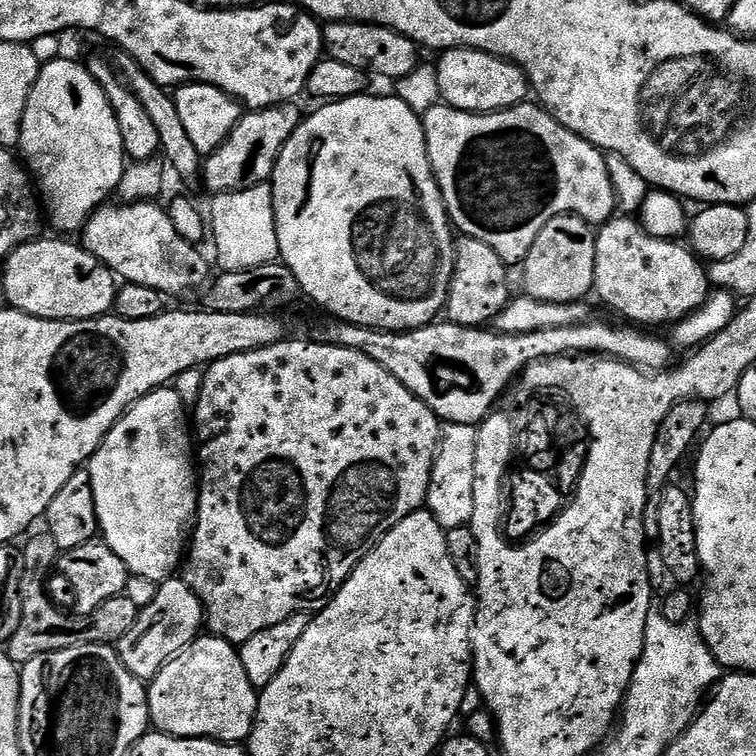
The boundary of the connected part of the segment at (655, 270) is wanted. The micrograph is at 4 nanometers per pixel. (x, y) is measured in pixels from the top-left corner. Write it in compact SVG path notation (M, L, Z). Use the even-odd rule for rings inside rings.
M613 218L608 223L599 225L596 232L594 282L592 283L595 295L600 295L600 300L606 307L621 312L625 316L623 317L625 321L636 326L648 326L644 324L671 326L677 324L682 318L694 314L708 301L709 269L691 247L681 244L675 239L654 238L636 218Z

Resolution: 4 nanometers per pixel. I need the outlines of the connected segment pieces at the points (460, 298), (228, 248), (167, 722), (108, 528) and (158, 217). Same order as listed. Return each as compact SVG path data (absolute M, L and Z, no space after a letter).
M464 236L456 245L456 273L450 286L446 316L451 323L467 328L483 328L495 321L496 315L513 299L514 291L508 285L509 265L504 263L486 242Z
M265 182L237 192L221 192L213 200L216 201L212 204L212 216L210 212L210 240L211 243L216 243L216 260L221 264L219 267L223 271L250 270L254 266L273 263L279 257L280 247L271 183Z
M201 635L178 653L147 689L151 727L166 736L240 744L247 741L256 721L258 689L246 678L246 670L242 670L237 645L221 636Z
M165 386L157 388L154 392L149 392L147 396L141 396L123 416L120 421L104 435L104 440L91 460L86 465L86 470L90 474L90 482L94 486L94 506L98 514L98 522L100 523L99 535L110 546L110 550L114 550L114 554L118 554L118 558L122 558L122 562L126 562L129 573L133 576L141 576L142 578L150 578L157 582L163 582L177 575L178 569L181 567L182 561L186 556L186 545L190 540L190 529L193 527L196 519L196 510L198 507L198 464L194 459L194 436L190 431L190 416L186 413L186 406L182 402L182 398L178 398L175 387Z
M112 203L97 208L84 225L82 247L115 272L121 281L150 286L172 298L195 284L209 283L208 264L201 249L186 242L186 238L174 230L174 222L170 222L167 211L159 203Z

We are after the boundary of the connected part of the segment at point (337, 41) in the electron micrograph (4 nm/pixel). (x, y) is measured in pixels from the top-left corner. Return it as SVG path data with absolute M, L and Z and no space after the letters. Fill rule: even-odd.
M334 20L325 23L323 30L324 51L331 59L346 62L346 66L358 66L358 70L367 72L373 77L385 76L389 82L406 78L422 60L419 54L416 53L418 51L416 41L406 38L401 32L395 32L393 28L383 28L381 24L360 24L356 20Z

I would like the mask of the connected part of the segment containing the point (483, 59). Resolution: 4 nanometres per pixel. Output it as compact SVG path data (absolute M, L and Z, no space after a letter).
M449 48L443 53L440 61L435 61L438 86L443 103L450 108L463 112L501 112L525 103L530 96L528 75L510 60L501 60L499 56L491 56L488 52L479 52L477 48Z

